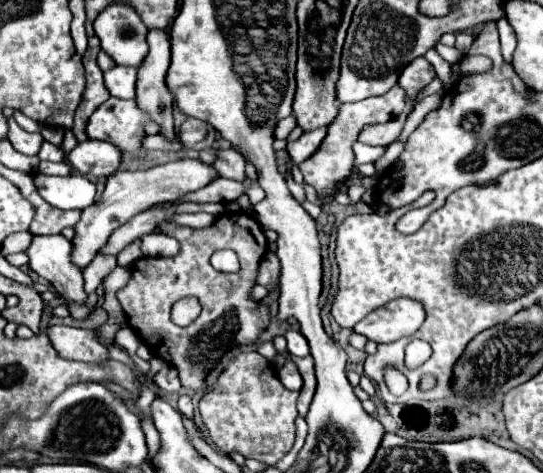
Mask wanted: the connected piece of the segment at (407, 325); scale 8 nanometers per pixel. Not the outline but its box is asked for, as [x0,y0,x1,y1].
[353,298,425,344]

